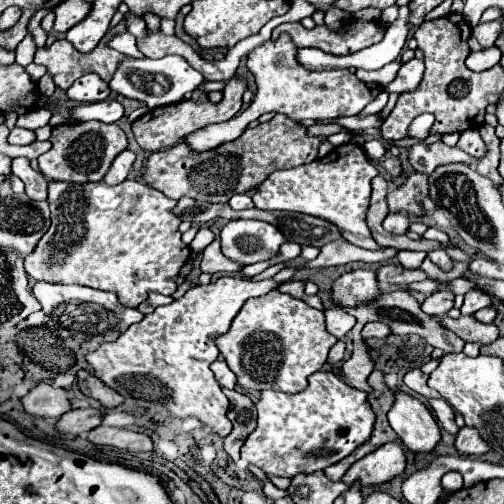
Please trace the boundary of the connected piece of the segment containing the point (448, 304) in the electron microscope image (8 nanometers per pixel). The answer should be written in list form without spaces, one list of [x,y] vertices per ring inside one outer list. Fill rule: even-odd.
[[[437,291],[433,295],[429,295],[421,309],[429,315],[445,315],[449,309],[453,309],[453,303],[455,303],[455,295],[449,293],[449,291]]]

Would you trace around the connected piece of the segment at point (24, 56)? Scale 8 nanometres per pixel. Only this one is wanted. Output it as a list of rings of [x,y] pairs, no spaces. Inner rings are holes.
[[[29,33],[29,35],[19,43],[19,47],[15,49],[15,53],[17,53],[17,63],[23,65],[23,67],[27,67],[27,65],[33,61],[35,51],[37,51],[37,45],[35,45],[35,41],[33,41],[33,35]]]

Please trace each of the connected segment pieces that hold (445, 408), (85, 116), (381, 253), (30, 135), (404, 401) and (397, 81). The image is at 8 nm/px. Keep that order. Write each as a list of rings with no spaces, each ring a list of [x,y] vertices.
[[[429,399],[429,405],[433,407],[435,417],[439,419],[441,427],[443,427],[447,433],[457,435],[457,433],[459,433],[459,427],[455,425],[455,411],[453,411],[453,407],[451,407],[447,401],[443,401],[443,399]]]
[[[99,101],[99,103],[85,103],[71,109],[71,119],[75,121],[101,121],[101,123],[115,123],[123,117],[123,107],[117,101]]]
[[[333,241],[321,247],[321,253],[317,259],[305,263],[306,268],[322,268],[333,267],[333,265],[345,265],[345,263],[353,263],[353,261],[365,261],[365,263],[381,263],[381,261],[389,261],[397,255],[397,249],[391,247],[383,247],[379,251],[367,251],[361,247],[351,245],[349,241]]]
[[[15,127],[15,129],[9,133],[7,141],[9,141],[11,145],[29,145],[29,143],[35,141],[35,133],[29,131],[29,129],[19,129],[19,127]]]
[[[399,389],[395,391],[395,403],[387,417],[397,437],[413,453],[427,453],[435,449],[437,441],[441,439],[441,429],[431,411],[417,397]]]
[[[411,59],[401,65],[397,77],[385,87],[389,93],[411,93],[419,87],[419,81],[423,79],[423,61]]]

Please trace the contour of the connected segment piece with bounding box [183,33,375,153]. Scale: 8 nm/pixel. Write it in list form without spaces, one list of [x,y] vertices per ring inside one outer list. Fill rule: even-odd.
[[[283,33],[279,39],[269,39],[255,47],[247,55],[247,67],[255,75],[257,81],[257,93],[251,105],[235,115],[229,121],[223,123],[211,123],[203,129],[197,129],[189,133],[183,141],[189,145],[193,153],[205,153],[209,149],[215,149],[223,143],[235,141],[251,121],[259,119],[267,111],[283,113],[289,119],[333,119],[333,117],[345,117],[345,115],[357,115],[365,109],[367,103],[371,103],[375,97],[371,89],[359,81],[349,69],[311,71],[305,69],[297,61],[297,47],[291,41],[287,33]]]

